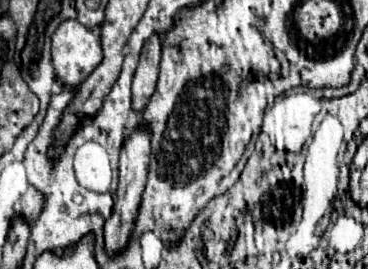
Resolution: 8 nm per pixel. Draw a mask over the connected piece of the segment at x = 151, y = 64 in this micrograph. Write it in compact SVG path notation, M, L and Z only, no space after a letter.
M155 34L143 46L139 66L133 76L133 110L137 114L149 104L155 92L159 76L159 60L161 60L161 38Z

